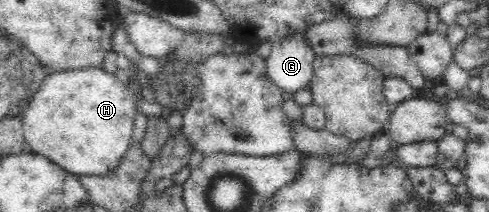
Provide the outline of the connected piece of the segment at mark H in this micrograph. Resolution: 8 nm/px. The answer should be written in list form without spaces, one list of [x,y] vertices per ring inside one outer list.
[[[89,66],[53,72],[46,75],[41,88],[33,93],[29,108],[25,109],[25,115],[22,117],[23,136],[31,152],[49,158],[67,172],[82,176],[103,176],[117,168],[132,143],[131,132],[136,118],[136,104],[132,96],[121,77],[105,71],[102,67]]]

